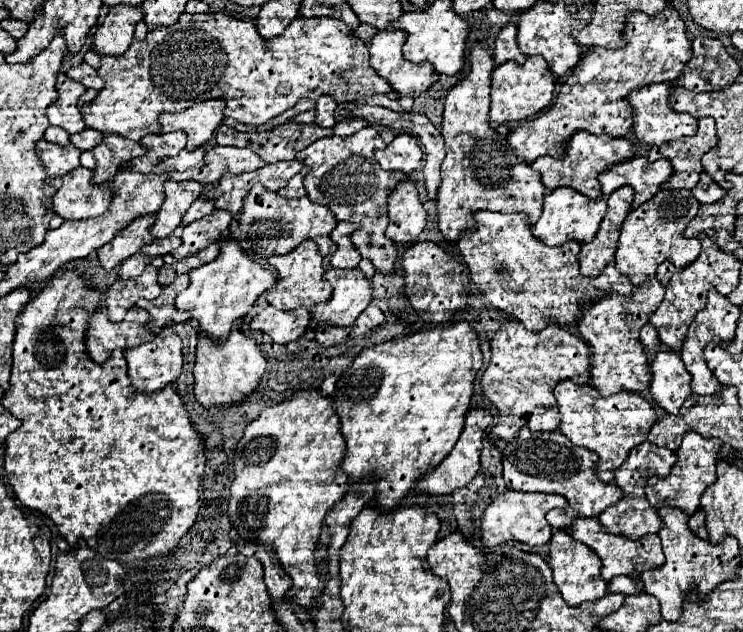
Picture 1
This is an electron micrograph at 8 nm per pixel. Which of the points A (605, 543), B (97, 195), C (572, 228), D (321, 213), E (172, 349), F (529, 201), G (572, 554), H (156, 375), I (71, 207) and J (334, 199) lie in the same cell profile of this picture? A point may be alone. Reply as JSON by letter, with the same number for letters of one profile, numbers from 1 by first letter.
{"A":1,"B":2,"C":3,"D":4,"E":5,"F":6,"G":7,"H":5,"I":2,"J":8}

